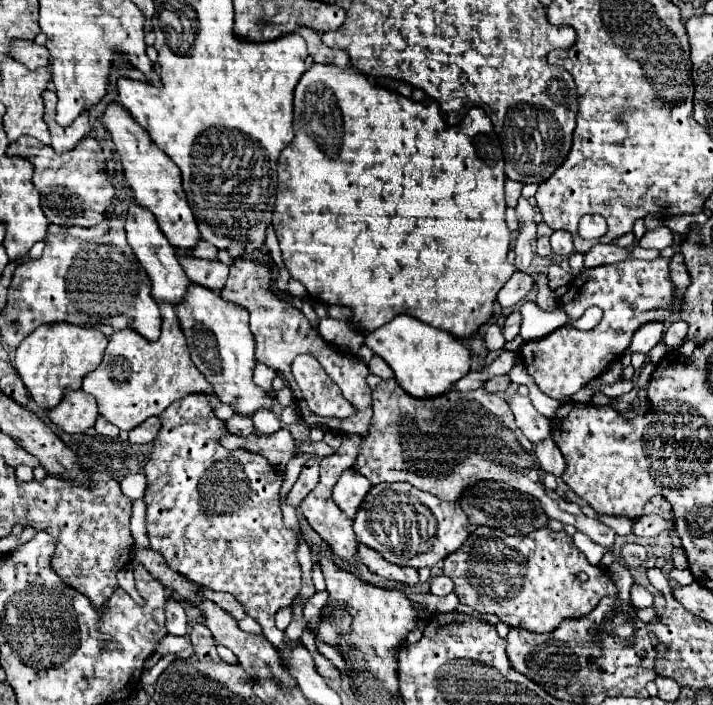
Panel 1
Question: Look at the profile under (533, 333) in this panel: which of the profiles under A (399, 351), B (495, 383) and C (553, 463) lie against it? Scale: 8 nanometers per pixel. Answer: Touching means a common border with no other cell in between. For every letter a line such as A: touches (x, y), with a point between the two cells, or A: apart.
A: apart
B: apart
C: apart

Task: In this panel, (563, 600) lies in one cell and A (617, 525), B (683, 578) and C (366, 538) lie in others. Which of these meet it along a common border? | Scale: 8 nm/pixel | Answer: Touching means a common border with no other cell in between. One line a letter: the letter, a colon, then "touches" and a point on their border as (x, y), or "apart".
A: apart
B: apart
C: touches (462, 545)

